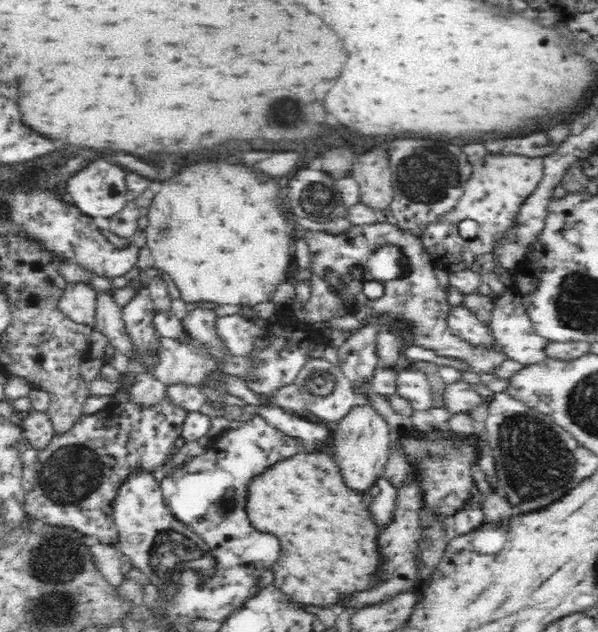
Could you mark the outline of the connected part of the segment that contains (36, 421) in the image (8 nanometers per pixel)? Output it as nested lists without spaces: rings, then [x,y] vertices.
[[[31,409],[22,417],[22,432],[26,445],[41,450],[45,448],[55,436],[49,414],[44,411]]]

